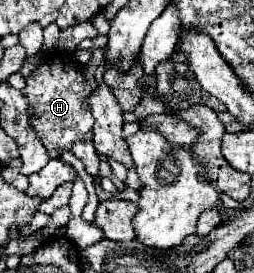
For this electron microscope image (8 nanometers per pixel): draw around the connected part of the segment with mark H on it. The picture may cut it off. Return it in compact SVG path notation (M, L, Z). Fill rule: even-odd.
M57 49L53 55L43 55L37 69L27 77L23 95L29 101L29 115L33 119L31 127L47 151L65 151L73 145L73 141L91 141L93 137L93 113L89 109L89 97L93 89L97 89L97 81L87 79L83 71L85 67L77 63L73 53Z

